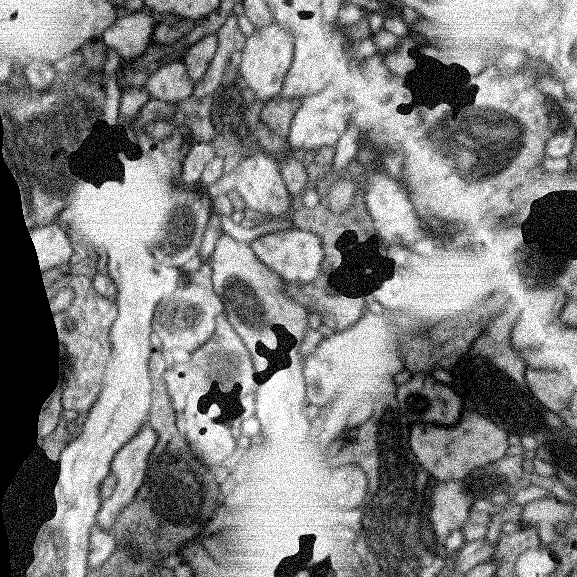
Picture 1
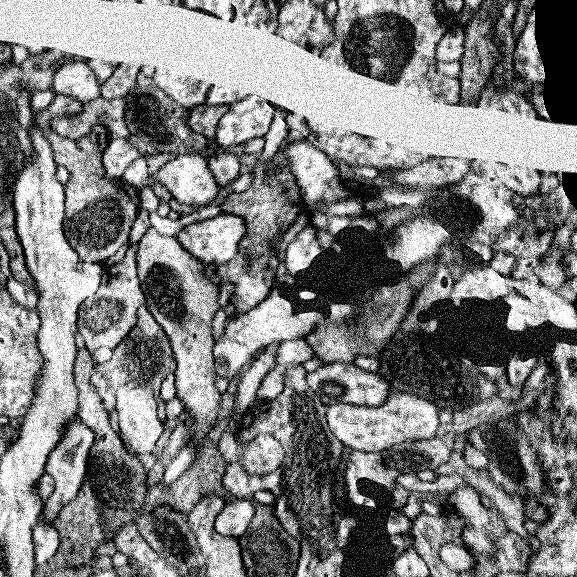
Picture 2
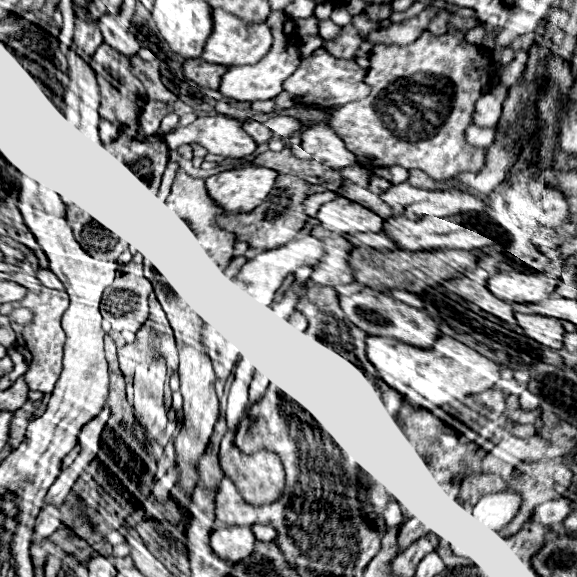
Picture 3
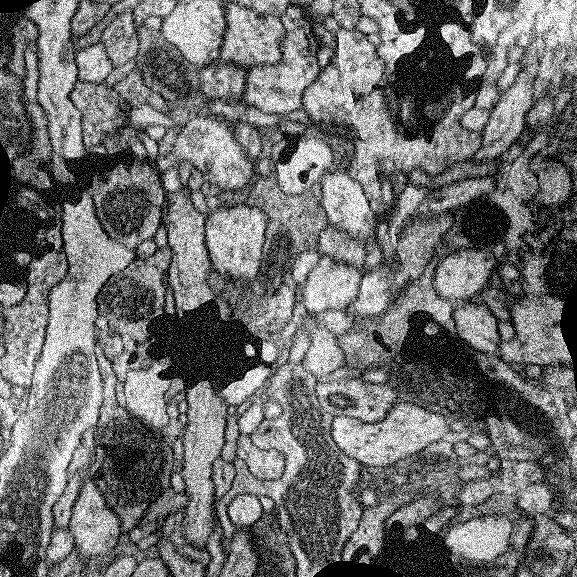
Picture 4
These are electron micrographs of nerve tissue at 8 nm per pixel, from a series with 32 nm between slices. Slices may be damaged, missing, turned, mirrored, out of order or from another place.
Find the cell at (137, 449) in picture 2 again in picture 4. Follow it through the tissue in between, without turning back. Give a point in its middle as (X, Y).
(145, 395)

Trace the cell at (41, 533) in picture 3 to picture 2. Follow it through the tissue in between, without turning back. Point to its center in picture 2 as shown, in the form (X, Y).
(46, 540)

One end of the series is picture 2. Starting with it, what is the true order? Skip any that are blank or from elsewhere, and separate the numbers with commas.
2, 1, 3, 4

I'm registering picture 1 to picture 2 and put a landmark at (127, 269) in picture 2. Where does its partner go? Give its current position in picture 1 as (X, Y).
(202, 275)

